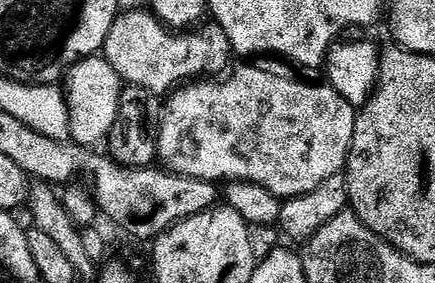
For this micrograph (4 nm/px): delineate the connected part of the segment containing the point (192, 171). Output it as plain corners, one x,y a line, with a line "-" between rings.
235,66
229,72
230,79
223,78
221,81
191,81
175,90
173,94
165,100
162,113
162,124
160,125
160,137
158,138
158,157
161,166
174,175
183,175
189,179
199,179
205,183
215,185
229,185
232,183
255,183
268,193
272,193
278,199
283,201
295,199
304,193
312,193
328,177
343,174
346,158
350,156
350,146
354,136
354,121
356,118
356,109
344,97
330,86
329,82
305,83
302,79
293,79
290,75
281,75
278,71
269,71
266,67
238,67

